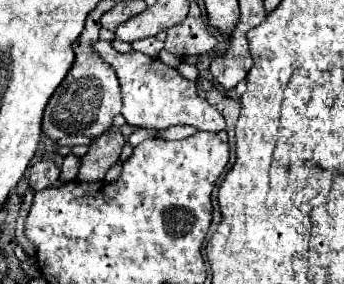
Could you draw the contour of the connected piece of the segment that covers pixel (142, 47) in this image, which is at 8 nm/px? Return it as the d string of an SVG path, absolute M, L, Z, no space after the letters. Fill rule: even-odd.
M147 37L147 39L139 39L139 41L133 41L131 47L139 53L145 53L149 57L157 57L159 51L163 49L163 41L159 41L157 37Z

